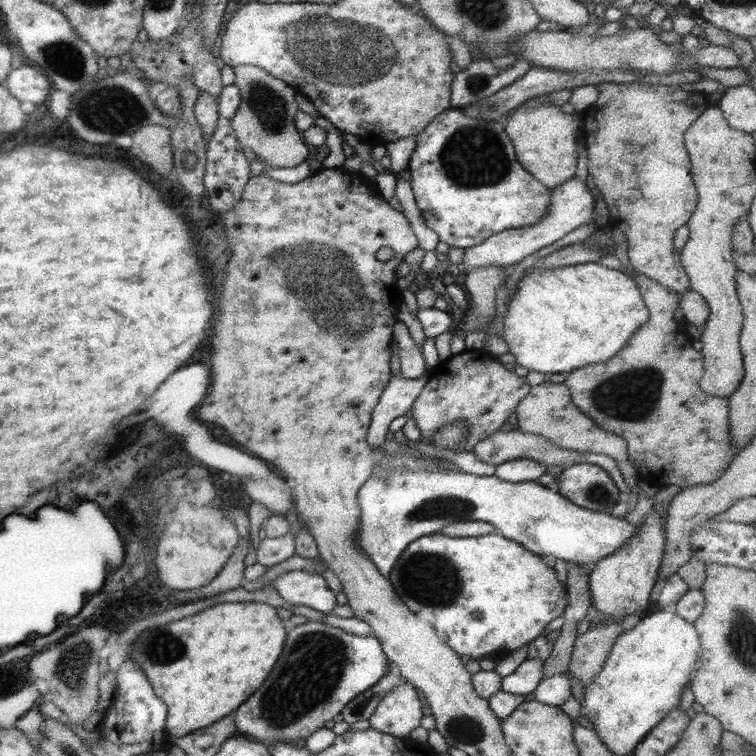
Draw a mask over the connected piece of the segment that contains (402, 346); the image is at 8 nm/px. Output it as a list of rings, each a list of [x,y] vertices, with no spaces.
[[[398,321],[395,324],[393,339],[396,339],[399,346],[400,374],[408,380],[418,380],[420,376],[424,376],[427,366],[423,352],[403,322]]]

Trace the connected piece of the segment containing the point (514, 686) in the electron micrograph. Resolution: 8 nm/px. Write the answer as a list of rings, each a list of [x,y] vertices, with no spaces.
[[[528,659],[510,675],[502,679],[501,690],[513,695],[526,695],[536,690],[543,679],[545,661]]]

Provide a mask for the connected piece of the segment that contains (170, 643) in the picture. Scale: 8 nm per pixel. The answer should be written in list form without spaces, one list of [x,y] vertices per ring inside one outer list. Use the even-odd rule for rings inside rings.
[[[225,602],[196,616],[146,628],[128,650],[128,658],[146,675],[155,695],[167,706],[166,730],[173,737],[188,736],[236,710],[266,680],[278,660],[286,630],[275,607],[266,603]]]

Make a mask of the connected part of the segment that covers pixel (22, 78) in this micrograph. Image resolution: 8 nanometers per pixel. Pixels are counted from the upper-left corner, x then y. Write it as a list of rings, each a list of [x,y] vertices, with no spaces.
[[[27,62],[10,71],[4,86],[21,103],[42,104],[50,94],[50,80],[38,68],[32,68]]]

